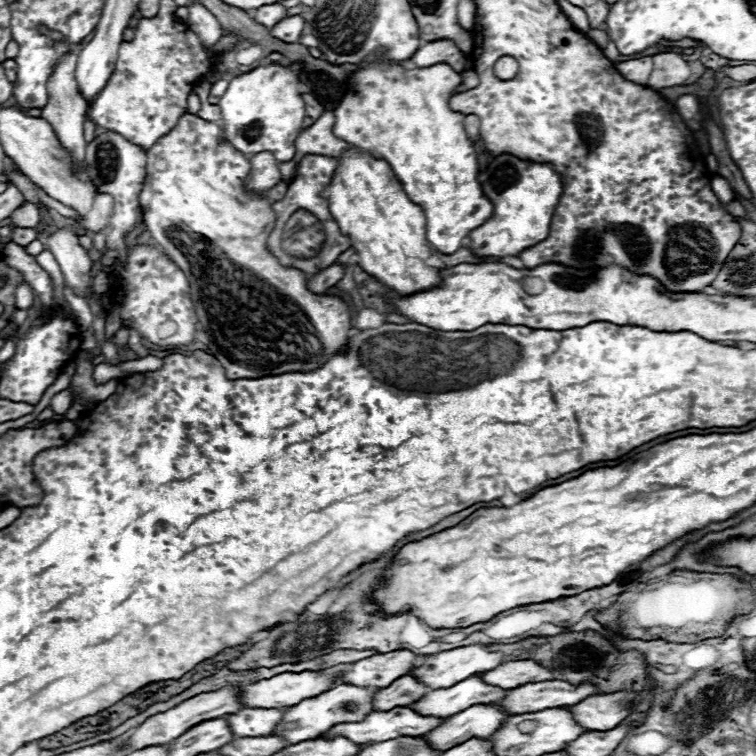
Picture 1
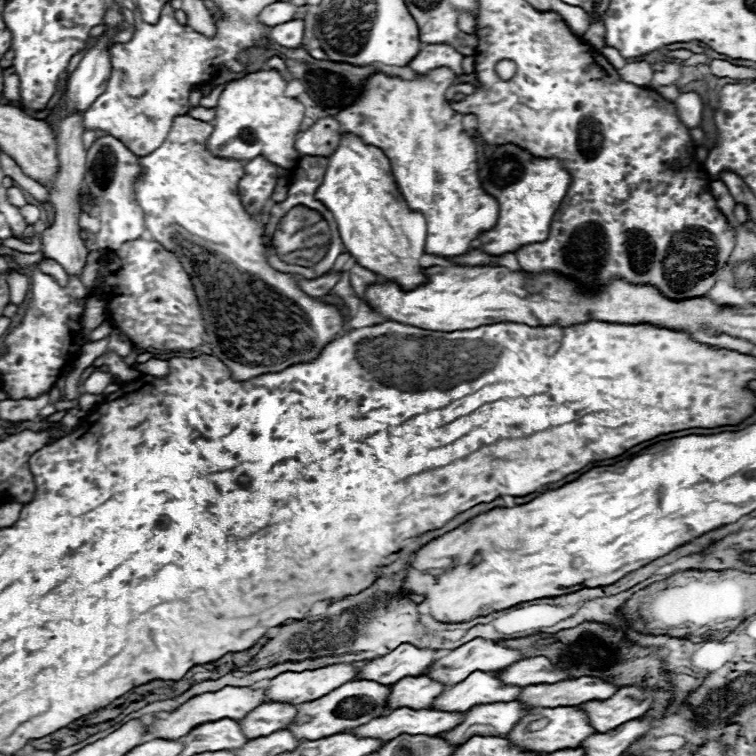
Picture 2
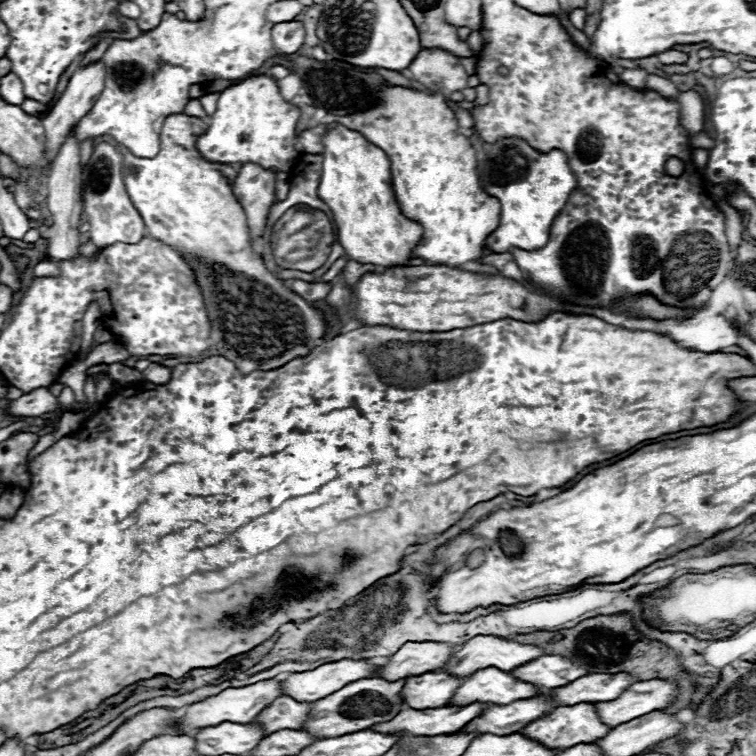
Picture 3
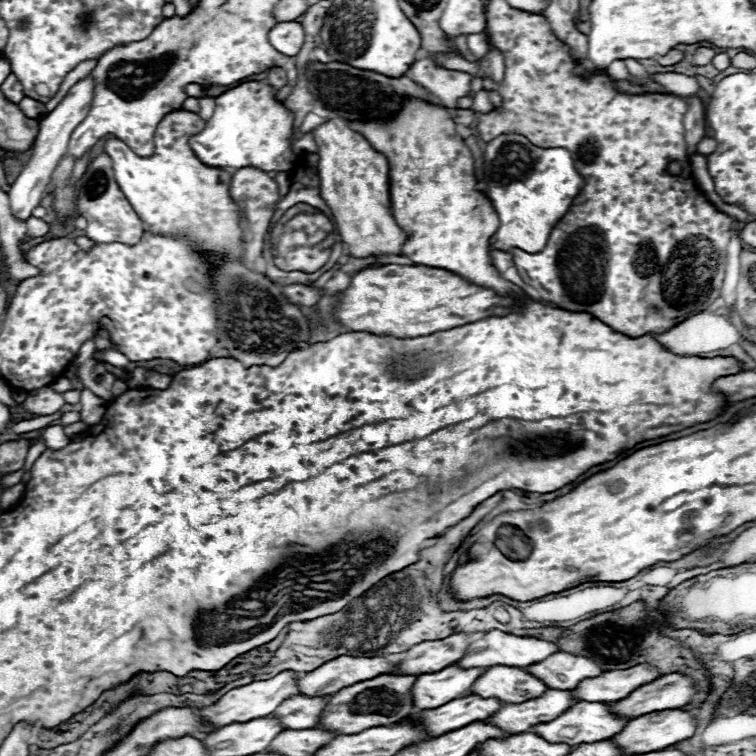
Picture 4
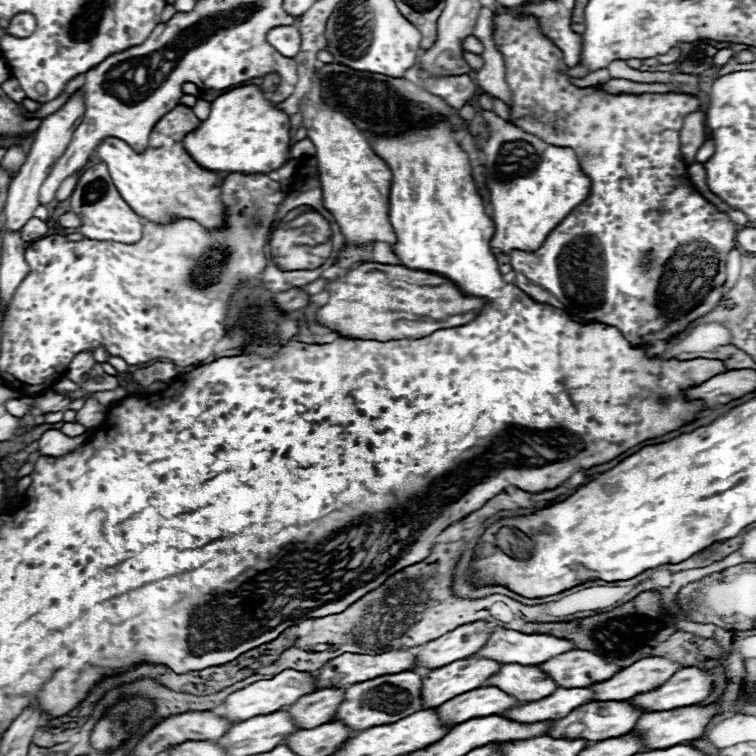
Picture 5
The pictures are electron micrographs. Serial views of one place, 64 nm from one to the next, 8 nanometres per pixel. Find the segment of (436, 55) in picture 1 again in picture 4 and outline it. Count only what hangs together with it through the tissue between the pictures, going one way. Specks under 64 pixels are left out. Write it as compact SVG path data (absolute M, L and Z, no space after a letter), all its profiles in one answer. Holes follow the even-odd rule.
M434 56L416 60L410 66L410 72L414 72L412 80L424 86L428 92L432 92L436 98L440 98L440 102L446 108L458 108L456 100L462 96L468 96L470 92L472 76L466 72L454 72L454 70L436 66Z

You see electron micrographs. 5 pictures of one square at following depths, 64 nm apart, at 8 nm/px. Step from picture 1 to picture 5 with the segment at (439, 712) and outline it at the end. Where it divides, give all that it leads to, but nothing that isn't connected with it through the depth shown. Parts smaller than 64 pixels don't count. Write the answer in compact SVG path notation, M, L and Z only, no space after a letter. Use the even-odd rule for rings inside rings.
M504 664L484 686L502 688L502 692L510 692L510 696L522 702L546 698L558 688L550 676L538 670L538 666L520 664Z

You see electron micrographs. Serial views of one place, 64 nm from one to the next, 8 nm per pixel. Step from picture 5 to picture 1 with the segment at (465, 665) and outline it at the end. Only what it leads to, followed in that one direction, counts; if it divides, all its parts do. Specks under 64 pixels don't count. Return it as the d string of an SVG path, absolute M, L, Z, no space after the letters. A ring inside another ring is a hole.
M402 676L398 680L394 680L394 684L386 686L386 688L378 688L374 690L374 698L372 698L372 706L376 710L386 710L386 708L396 708L396 706L410 706L412 702L420 700L424 694L428 694L430 688L420 684L416 678L412 676Z

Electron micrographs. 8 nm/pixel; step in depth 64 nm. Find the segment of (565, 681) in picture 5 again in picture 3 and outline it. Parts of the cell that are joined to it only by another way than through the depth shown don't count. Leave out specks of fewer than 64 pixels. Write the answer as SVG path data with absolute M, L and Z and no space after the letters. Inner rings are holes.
M540 656L514 668L510 674L522 682L532 682L544 688L558 688L574 682L580 676L586 676L588 670L574 666L562 656Z

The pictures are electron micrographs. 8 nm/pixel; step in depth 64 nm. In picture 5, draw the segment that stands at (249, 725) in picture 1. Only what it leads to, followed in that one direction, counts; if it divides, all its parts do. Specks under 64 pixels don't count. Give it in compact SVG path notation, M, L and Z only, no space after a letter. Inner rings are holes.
M318 690L310 696L302 696L302 700L290 704L290 708L282 708L290 714L292 722L298 728L316 728L320 724L326 724L336 708L344 700L344 690Z

